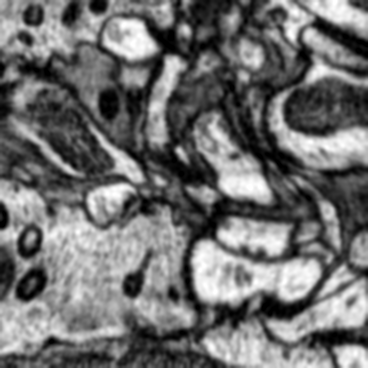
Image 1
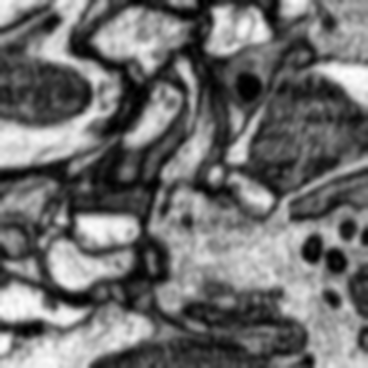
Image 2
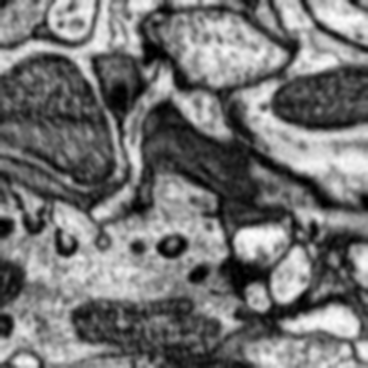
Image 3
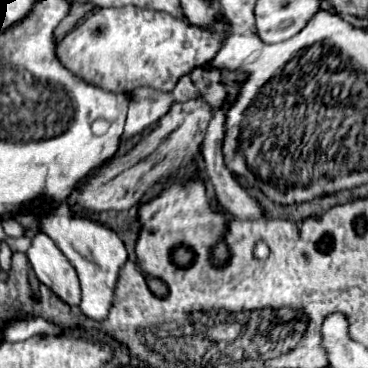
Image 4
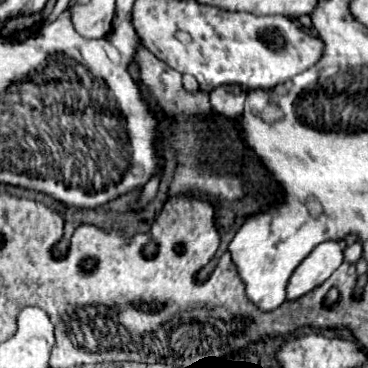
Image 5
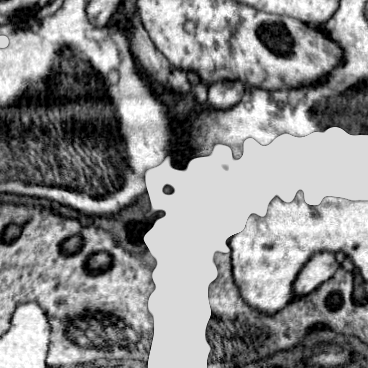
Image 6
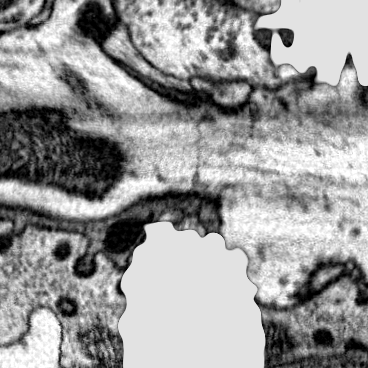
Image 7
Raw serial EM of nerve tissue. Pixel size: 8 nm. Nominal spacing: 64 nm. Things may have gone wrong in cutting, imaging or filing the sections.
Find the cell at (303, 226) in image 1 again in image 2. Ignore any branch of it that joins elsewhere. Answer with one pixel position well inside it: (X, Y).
(62, 217)

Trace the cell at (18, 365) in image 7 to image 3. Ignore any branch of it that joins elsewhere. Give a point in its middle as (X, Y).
(25, 360)

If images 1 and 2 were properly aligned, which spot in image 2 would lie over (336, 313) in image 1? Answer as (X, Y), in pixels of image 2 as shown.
(22, 299)

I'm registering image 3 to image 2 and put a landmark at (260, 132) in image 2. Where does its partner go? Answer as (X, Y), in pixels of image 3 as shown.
(101, 143)

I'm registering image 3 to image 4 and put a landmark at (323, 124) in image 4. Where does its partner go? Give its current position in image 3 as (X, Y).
(34, 117)

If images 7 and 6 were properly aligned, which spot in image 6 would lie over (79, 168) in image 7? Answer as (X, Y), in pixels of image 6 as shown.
(76, 173)

